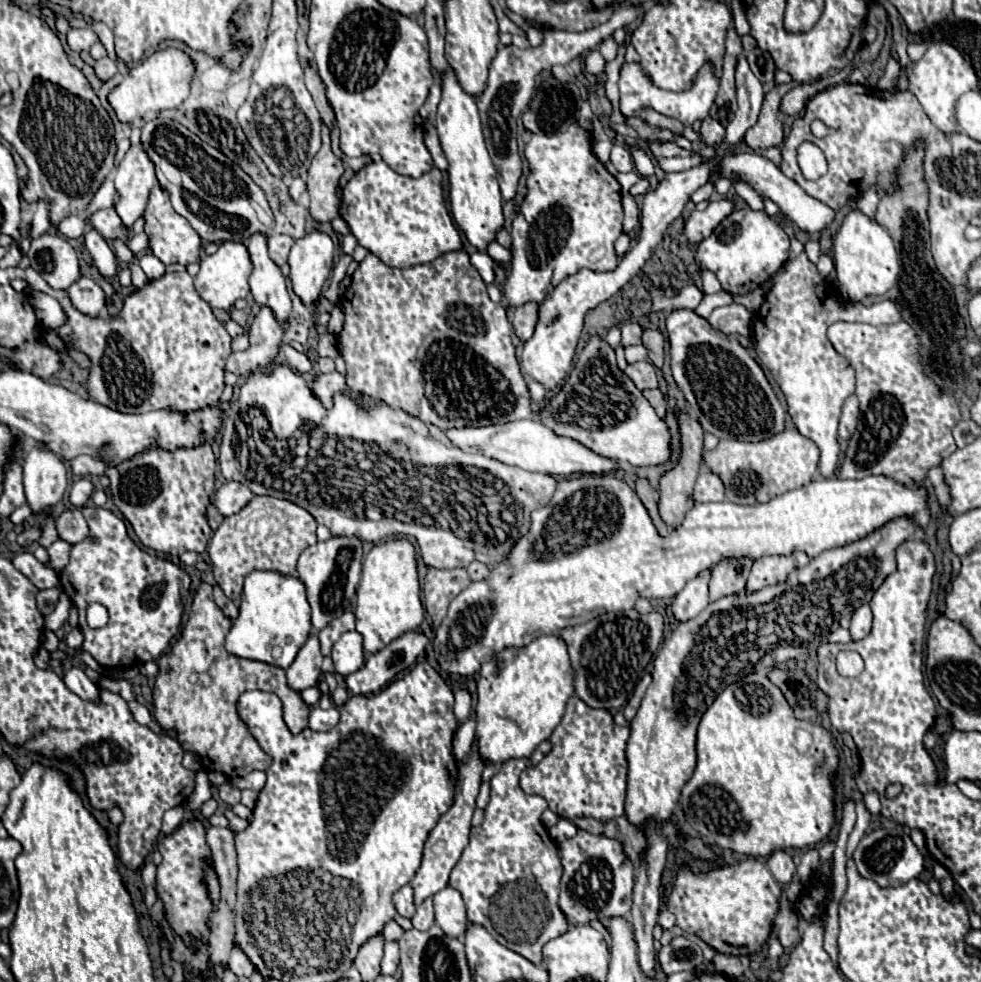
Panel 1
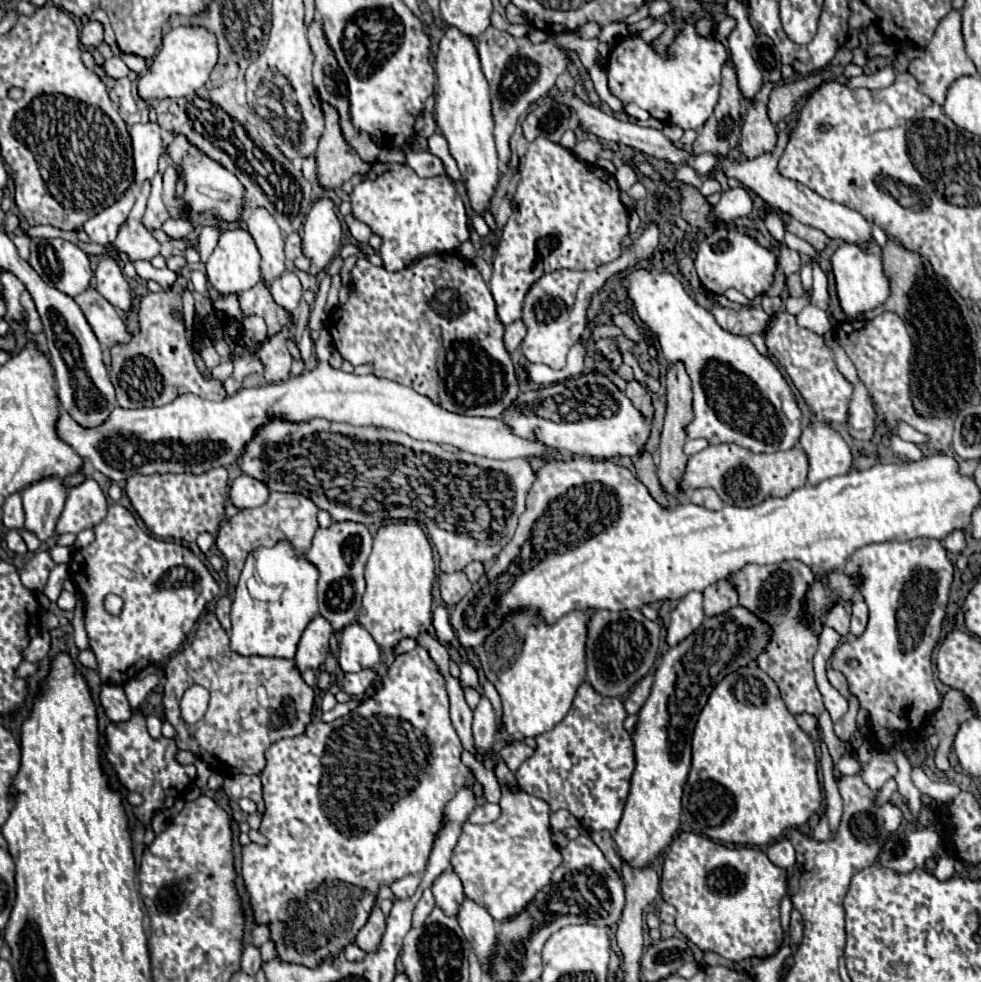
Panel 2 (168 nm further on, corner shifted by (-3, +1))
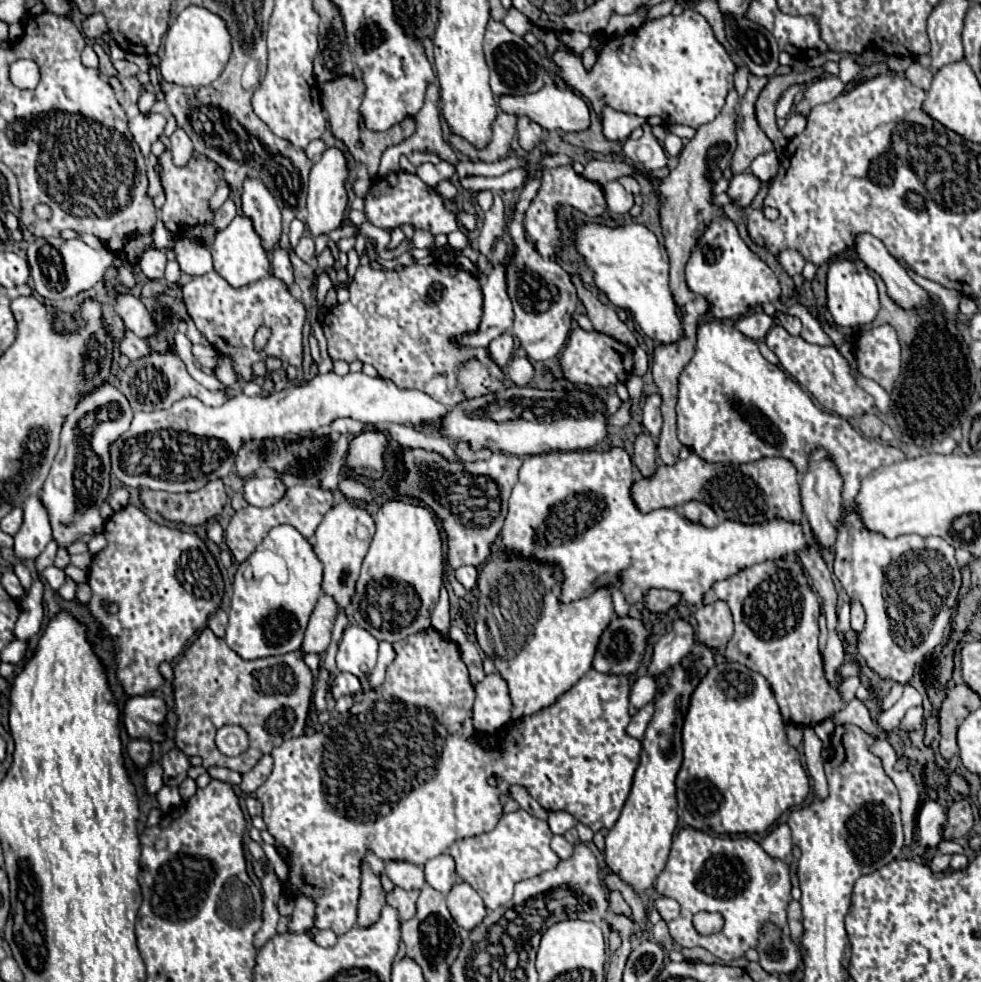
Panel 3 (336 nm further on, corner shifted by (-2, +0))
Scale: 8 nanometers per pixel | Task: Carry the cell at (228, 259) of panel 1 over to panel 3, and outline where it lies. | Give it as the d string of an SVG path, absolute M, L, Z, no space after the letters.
M235 216L233 222L217 232L215 242L211 246L211 254L213 254L213 264L215 270L233 286L233 288L241 288L245 284L257 282L263 276L269 274L269 254L265 252L261 238L257 236L253 222L247 216Z

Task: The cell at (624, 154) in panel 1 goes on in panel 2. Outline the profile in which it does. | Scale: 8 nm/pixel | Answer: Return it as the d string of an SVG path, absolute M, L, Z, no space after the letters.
M624 163L624 165L620 165L618 167L618 171L616 171L616 181L618 181L618 187L622 189L622 191L628 191L638 179L636 179L636 169L630 165L630 163Z

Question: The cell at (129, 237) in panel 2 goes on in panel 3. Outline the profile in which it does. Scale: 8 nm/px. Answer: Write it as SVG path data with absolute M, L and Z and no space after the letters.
M147 248L141 258L139 258L139 266L141 272L149 278L149 280L163 280L165 276L165 252L163 250L155 250L155 248Z

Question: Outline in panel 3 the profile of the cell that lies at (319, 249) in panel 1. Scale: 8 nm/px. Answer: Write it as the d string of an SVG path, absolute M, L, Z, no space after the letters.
M327 148L321 158L313 164L309 174L309 196L307 196L307 226L313 236L327 234L341 226L347 210L347 180L349 180L349 162L339 148Z

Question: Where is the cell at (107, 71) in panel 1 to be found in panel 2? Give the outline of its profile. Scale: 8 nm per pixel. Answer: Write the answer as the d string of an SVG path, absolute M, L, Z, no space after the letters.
M110 57L110 59L106 59L102 67L104 67L106 75L112 77L112 79L122 79L122 77L128 75L128 67L126 67L126 63L124 63L120 57Z

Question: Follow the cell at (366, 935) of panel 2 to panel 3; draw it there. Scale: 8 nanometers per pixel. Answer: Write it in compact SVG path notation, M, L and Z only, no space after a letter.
M361 862L361 896L359 896L359 926L371 926L385 906L385 890L381 888L379 876L373 874L367 862Z

